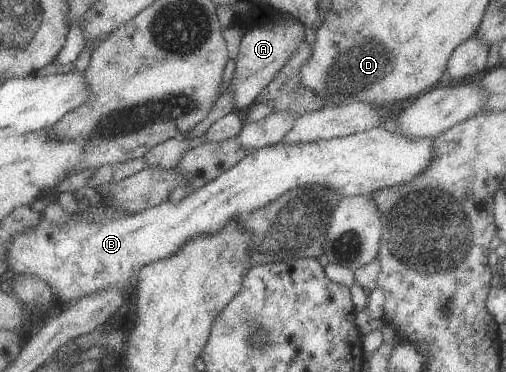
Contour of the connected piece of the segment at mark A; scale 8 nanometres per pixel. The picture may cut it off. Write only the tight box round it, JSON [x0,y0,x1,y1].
[231,17,304,109]

